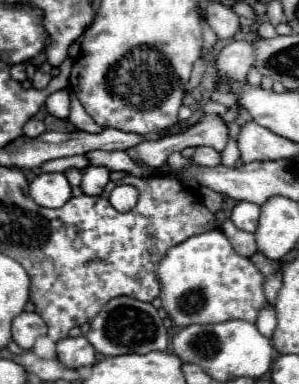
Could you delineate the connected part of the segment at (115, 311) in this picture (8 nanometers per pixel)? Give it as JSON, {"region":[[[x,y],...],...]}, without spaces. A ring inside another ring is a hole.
{"region":[[[114,297],[102,307],[102,311],[92,319],[86,339],[92,347],[106,355],[126,355],[126,353],[150,353],[150,351],[168,351],[168,333],[152,303],[144,303],[132,297]]]}

